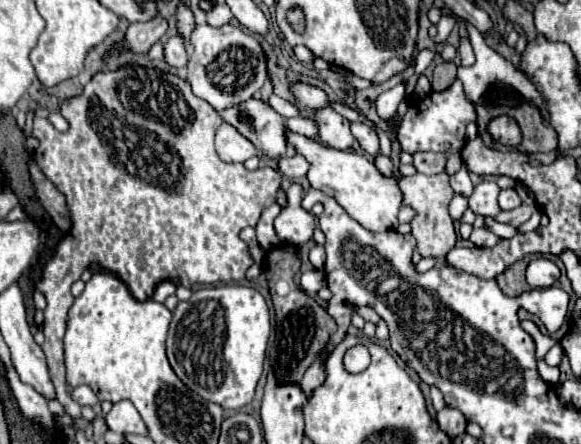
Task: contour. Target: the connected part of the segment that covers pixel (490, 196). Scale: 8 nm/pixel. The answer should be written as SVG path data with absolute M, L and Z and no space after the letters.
M481 181L479 185L475 185L473 195L469 197L469 209L475 215L483 215L483 217L493 217L497 215L499 205L497 205L497 195L499 195L499 187L495 181Z

